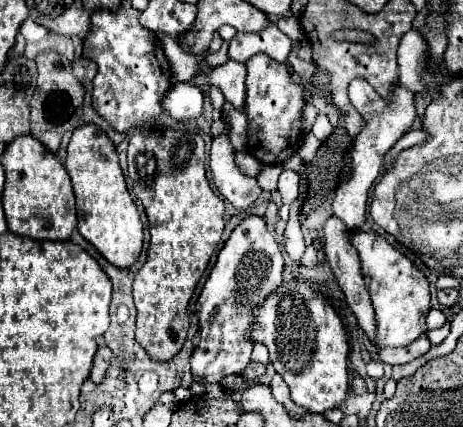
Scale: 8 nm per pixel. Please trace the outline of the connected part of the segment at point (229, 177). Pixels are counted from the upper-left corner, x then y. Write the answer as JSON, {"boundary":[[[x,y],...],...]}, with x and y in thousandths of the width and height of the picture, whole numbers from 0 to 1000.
{"boundary":[[[484,279],[484,297],[484,311],[462,321],[454,349],[458,415],[475,457],[484,457],[510,489],[536,489],[562,461],[566,438],[557,433],[553,415],[540,415],[518,396],[492,321],[497,283]]]}

